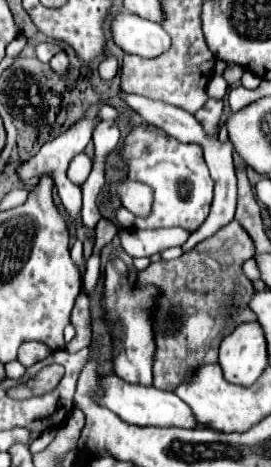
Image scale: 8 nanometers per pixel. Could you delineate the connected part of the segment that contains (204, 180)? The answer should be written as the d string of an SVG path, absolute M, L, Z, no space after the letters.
M140 126L134 128L128 138L124 140L124 150L128 177L148 184L154 191L154 208L148 218L136 218L126 208L118 208L118 222L124 228L188 228L194 232L206 218L212 196L214 196L214 182L208 174L208 166L202 158L202 148L196 144L182 144L172 136L166 136L156 126Z

